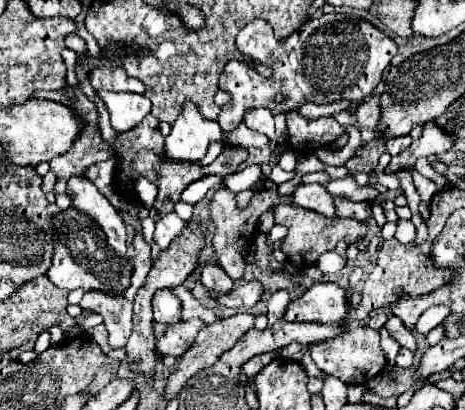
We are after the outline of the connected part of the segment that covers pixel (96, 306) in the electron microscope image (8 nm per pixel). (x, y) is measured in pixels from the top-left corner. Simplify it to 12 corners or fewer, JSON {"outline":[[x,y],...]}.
{"outline":[[89,290],[79,306],[103,316],[113,348],[131,334],[133,304]]}

